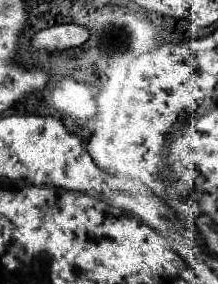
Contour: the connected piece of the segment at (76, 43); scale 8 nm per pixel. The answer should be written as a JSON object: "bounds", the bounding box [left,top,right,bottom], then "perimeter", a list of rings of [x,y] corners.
{"bounds":[32,23,90,49],"perimeter":[[[70,23],[70,25],[54,25],[48,27],[40,33],[34,35],[32,45],[36,49],[70,49],[70,47],[80,47],[82,43],[86,43],[90,37],[90,31],[82,25]]]}

